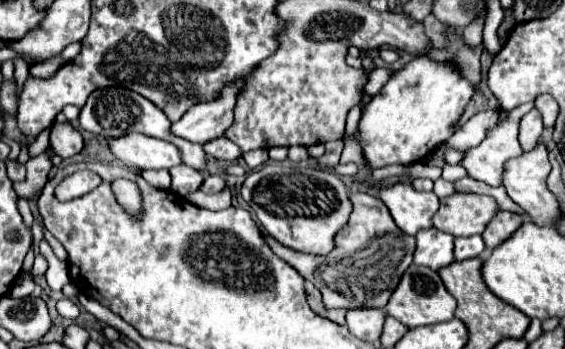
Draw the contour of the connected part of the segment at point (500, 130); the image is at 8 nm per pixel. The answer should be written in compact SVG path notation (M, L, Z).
M524 103L508 113L496 127L492 127L486 135L486 139L468 149L462 159L462 167L466 173L478 181L484 181L492 187L500 185L502 179L502 167L508 159L522 153L520 141L518 141L518 127L520 119L534 109L534 103Z

